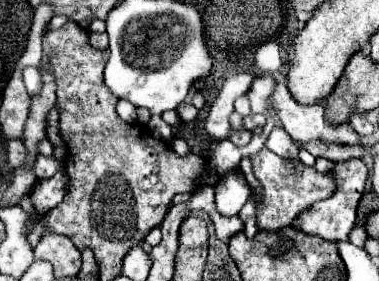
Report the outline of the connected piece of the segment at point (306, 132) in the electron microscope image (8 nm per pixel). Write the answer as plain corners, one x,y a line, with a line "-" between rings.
276,79
276,87
272,91
272,109
286,133
296,141
332,141
342,145
360,145
360,135
352,129
350,123
328,125
324,121
324,105
302,107
298,105
284,79

